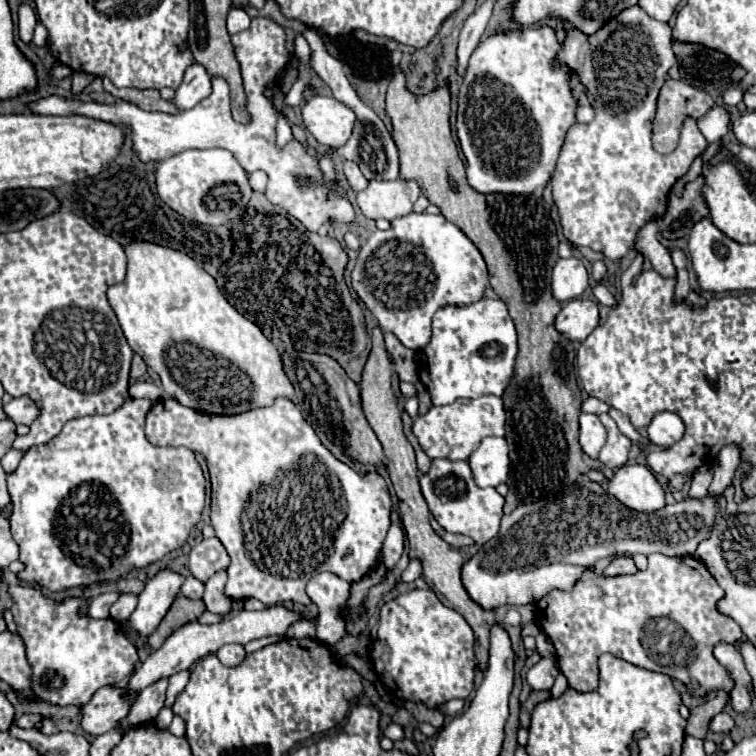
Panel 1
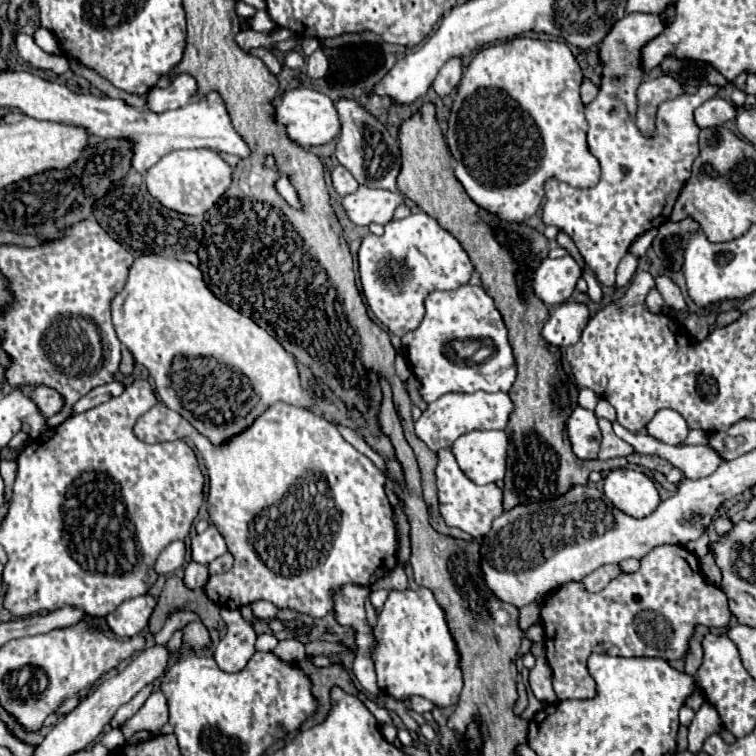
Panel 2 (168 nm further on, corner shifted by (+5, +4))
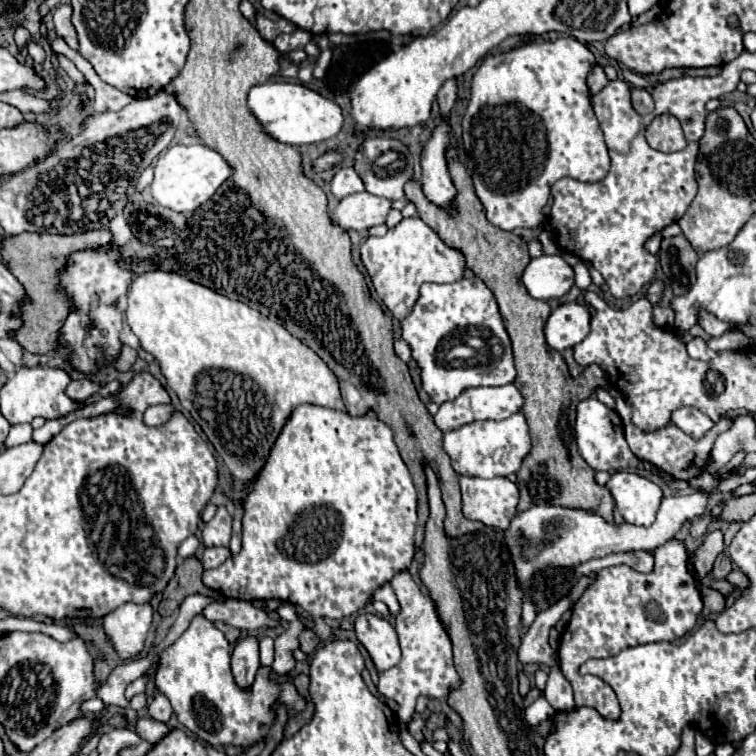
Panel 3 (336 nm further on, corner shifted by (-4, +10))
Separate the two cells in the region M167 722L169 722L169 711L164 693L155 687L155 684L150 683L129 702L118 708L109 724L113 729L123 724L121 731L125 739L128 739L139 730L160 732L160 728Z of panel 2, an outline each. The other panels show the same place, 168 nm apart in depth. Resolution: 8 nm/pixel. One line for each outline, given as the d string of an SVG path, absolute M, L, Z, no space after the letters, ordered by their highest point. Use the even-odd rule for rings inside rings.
M153 683L146 685L145 688L142 688L129 702L120 706L117 712L115 712L115 716L113 716L112 720L109 722L111 727L113 729L119 728L120 724L126 723L128 719L133 718L134 714L142 708L146 699L152 694L154 688L155 684Z
M155 687L142 708L134 714L133 718L123 723L121 731L125 735L125 739L128 739L139 730L146 730L151 733L154 733L154 731L160 732L160 728L167 722L169 722L167 700L164 693L158 687Z

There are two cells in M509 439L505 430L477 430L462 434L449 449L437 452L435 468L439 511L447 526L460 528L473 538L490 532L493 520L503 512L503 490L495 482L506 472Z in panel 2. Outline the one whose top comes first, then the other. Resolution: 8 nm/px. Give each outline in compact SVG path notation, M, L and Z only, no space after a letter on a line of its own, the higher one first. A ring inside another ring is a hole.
M477 430L459 436L449 450L469 480L485 485L503 480L508 447L505 430Z
M443 448L437 452L438 464L435 468L439 511L447 526L460 528L473 538L483 538L490 532L493 520L503 512L503 490L496 483L479 485L466 477L458 467L450 450Z

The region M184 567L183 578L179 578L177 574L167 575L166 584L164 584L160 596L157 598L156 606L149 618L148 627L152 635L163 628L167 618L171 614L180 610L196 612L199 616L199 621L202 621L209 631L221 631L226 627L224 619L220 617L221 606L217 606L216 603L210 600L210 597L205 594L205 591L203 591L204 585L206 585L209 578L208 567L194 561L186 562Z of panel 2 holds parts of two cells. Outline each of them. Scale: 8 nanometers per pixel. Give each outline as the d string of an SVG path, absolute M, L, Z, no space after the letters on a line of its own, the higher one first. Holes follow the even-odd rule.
M194 561L186 562L184 567L183 582L186 583L187 588L203 589L209 578L208 567Z
M177 574L167 575L166 584L149 618L149 632L154 635L160 631L167 618L180 610L196 612L199 621L202 621L209 631L224 630L226 624L220 617L220 607L210 600L203 589L187 588L183 578L179 578Z

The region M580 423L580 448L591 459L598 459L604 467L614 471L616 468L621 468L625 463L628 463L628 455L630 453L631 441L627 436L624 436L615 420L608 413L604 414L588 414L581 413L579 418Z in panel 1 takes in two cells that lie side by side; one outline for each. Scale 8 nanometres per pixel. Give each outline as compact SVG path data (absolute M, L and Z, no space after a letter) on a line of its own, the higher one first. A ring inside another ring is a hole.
M581 413L580 423L580 448L591 459L598 459L601 448L605 445L607 433L601 424L598 415Z
M599 414L598 418L607 433L607 439L601 448L598 460L604 467L614 471L614 469L621 468L625 463L628 463L631 441L621 433L610 414Z

